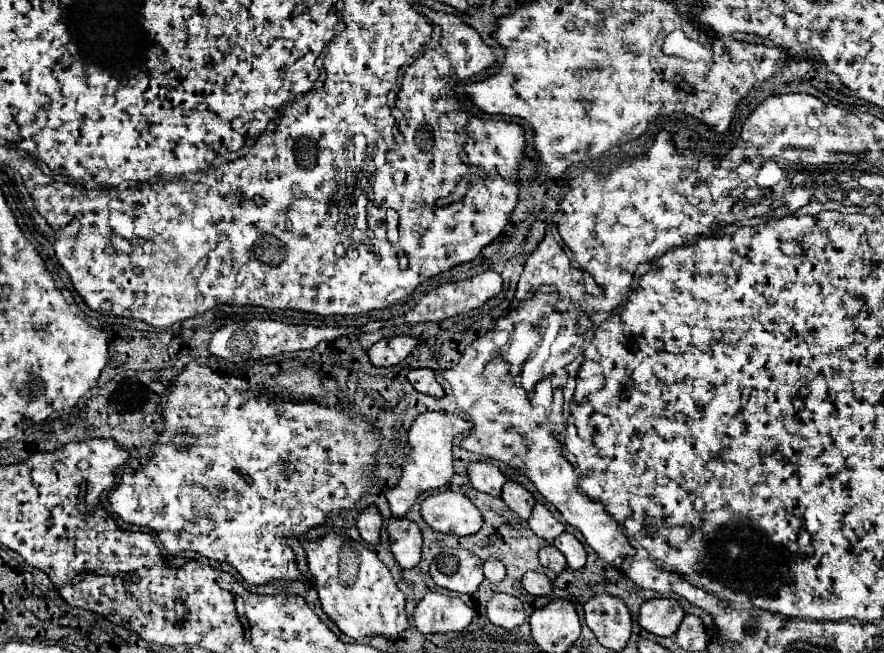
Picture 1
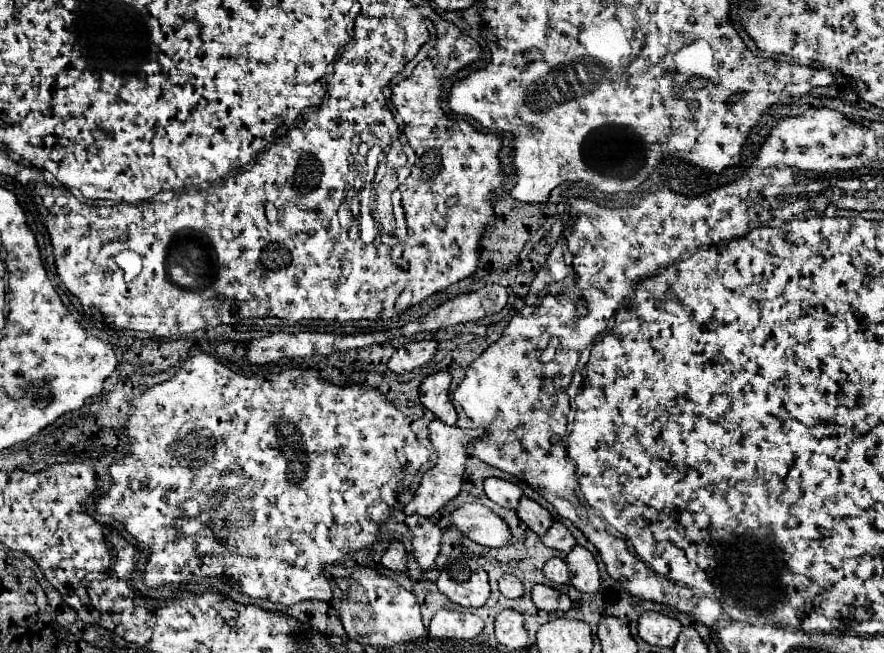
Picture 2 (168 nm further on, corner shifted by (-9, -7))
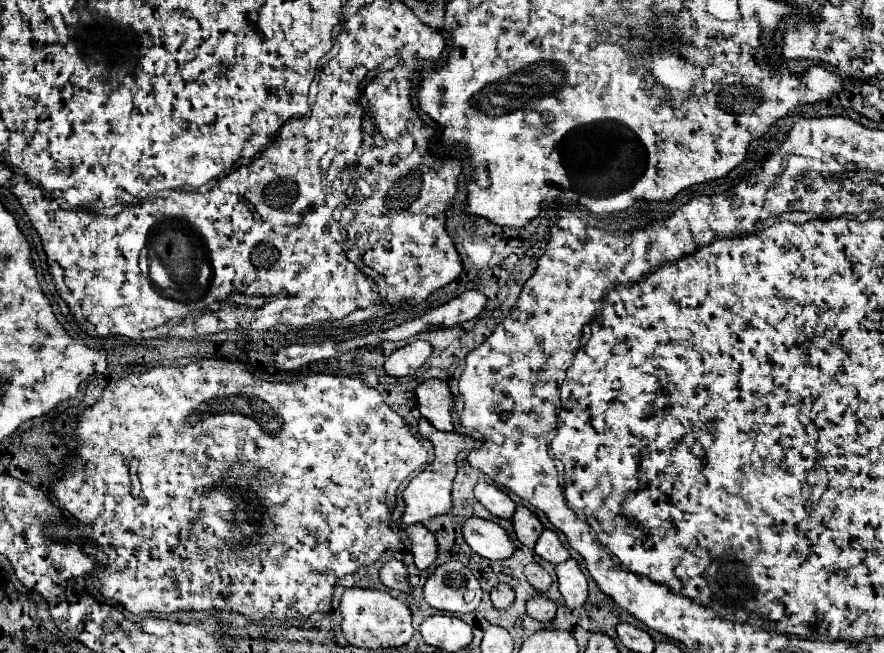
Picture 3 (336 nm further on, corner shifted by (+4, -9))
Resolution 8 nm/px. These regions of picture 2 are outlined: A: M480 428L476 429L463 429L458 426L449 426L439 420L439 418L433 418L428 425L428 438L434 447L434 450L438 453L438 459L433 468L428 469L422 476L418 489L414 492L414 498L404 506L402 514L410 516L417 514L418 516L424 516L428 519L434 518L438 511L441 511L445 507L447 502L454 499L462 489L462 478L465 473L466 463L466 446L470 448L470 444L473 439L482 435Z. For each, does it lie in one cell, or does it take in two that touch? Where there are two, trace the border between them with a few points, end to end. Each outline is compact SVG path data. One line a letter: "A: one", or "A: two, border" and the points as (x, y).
A: one

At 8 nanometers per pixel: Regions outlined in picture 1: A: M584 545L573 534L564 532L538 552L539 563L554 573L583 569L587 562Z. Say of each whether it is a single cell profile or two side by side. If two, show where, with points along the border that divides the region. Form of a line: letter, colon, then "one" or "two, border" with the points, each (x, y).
A: two, border (551, 544), (564, 557), (566, 569)

